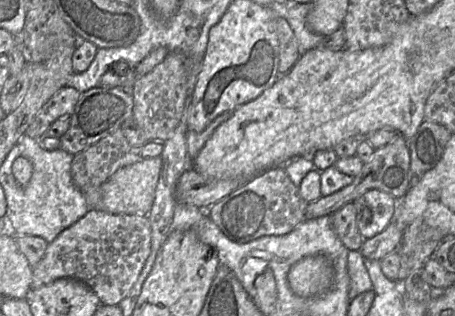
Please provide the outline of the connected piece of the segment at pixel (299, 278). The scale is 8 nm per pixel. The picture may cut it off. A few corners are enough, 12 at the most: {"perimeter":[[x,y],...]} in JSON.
{"perimeter":[[322,256],[294,263],[287,275],[300,297],[331,286],[333,267]]}

